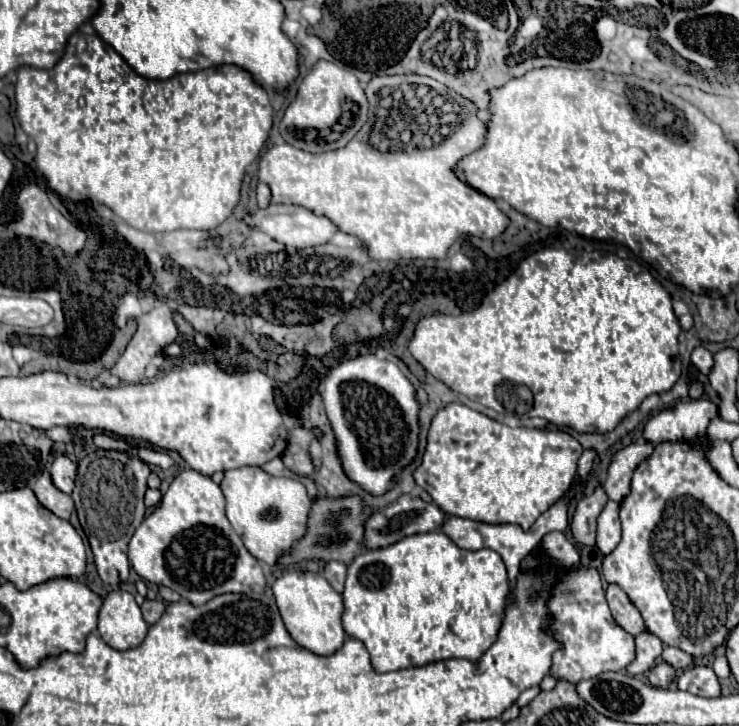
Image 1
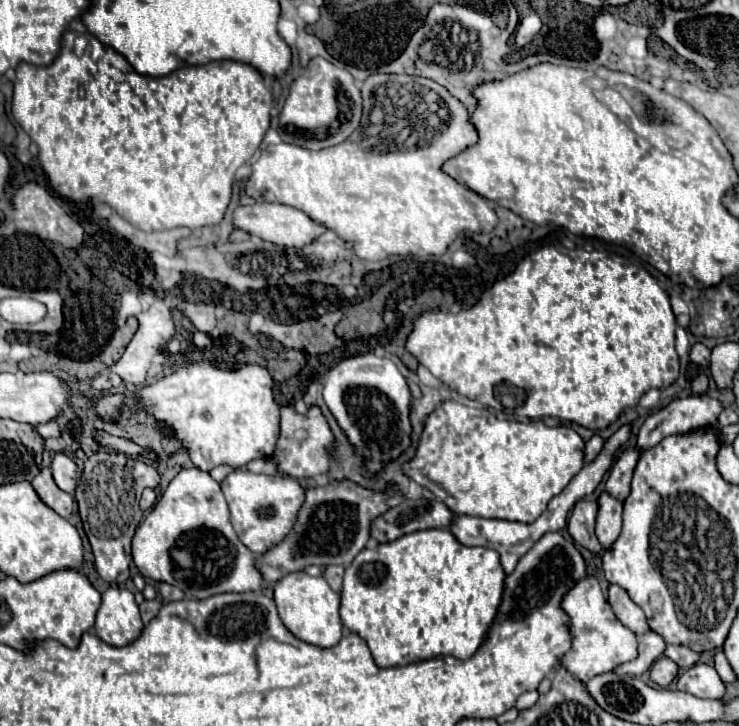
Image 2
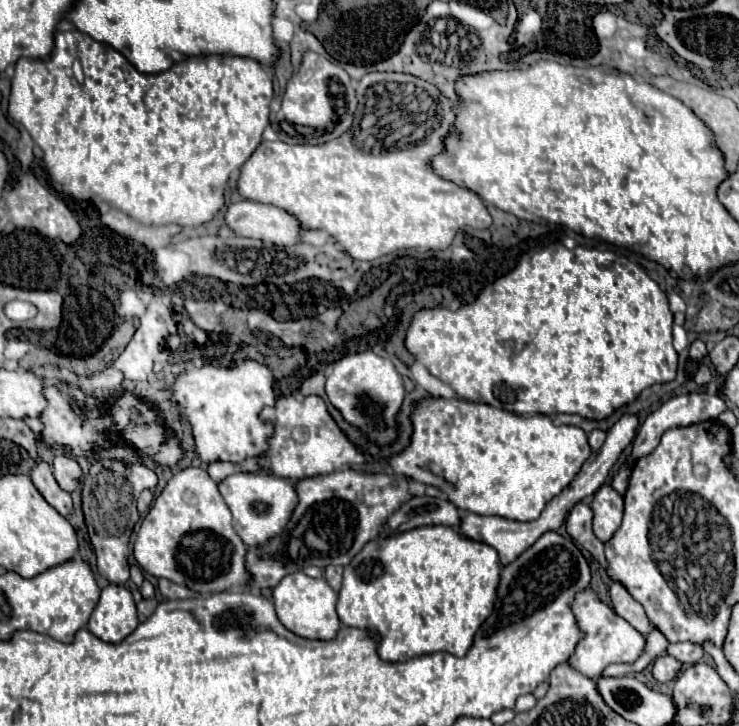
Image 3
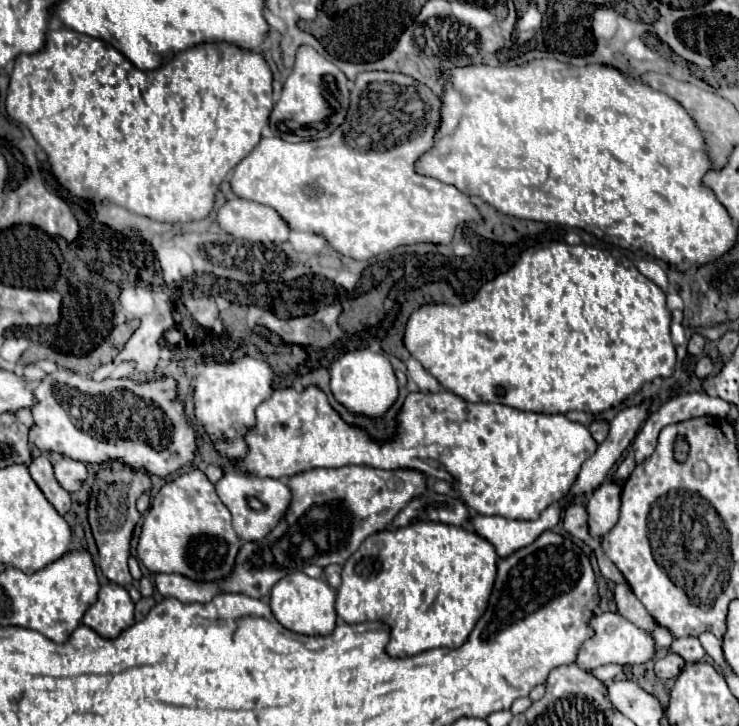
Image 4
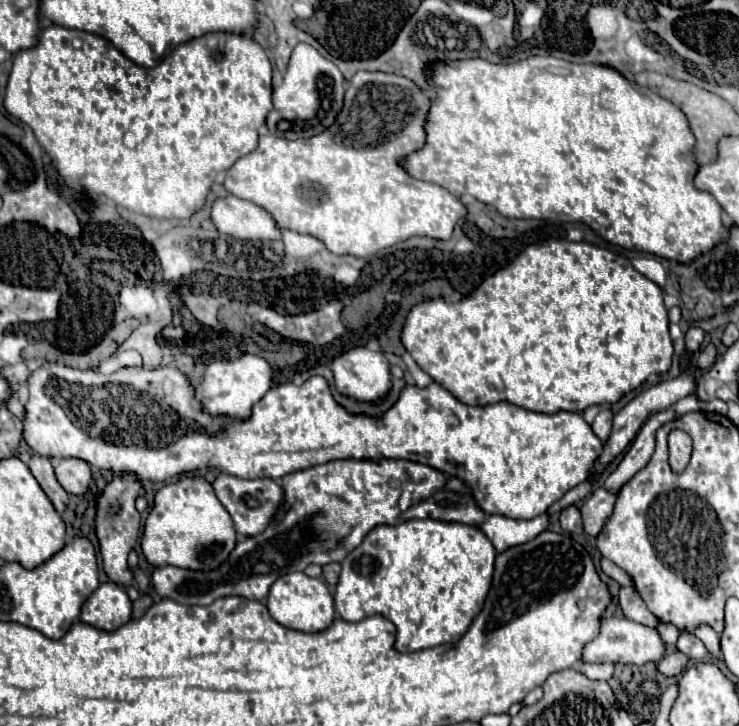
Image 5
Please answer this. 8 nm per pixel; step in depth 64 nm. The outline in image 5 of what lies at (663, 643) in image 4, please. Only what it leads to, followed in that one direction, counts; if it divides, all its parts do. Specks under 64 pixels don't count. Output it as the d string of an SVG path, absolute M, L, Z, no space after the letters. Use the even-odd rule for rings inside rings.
M658 624L658 626L656 626L656 630L658 630L658 634L660 634L662 642L666 642L666 646L668 646L668 648L672 648L672 646L676 644L678 636L680 636L680 632L678 632L672 624Z

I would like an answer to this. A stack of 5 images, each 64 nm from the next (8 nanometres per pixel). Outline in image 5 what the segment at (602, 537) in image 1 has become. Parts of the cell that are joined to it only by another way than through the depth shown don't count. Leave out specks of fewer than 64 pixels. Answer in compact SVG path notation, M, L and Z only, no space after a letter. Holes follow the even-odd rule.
M598 486L586 498L586 502L580 506L580 512L582 512L582 520L584 520L584 530L588 536L596 538L600 534L600 530L606 526L610 514L614 512L614 502L616 502L616 494L606 490L604 486Z

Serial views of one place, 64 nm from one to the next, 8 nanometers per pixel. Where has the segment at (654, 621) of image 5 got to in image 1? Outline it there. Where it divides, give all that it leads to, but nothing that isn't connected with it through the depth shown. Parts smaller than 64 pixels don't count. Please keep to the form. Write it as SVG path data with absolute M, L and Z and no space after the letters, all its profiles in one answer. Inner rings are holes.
M610 584L606 590L606 600L610 606L610 612L614 616L614 620L618 622L618 626L622 626L628 634L636 636L640 632L644 632L644 620L640 616L640 612L636 610L636 606L628 600L628 596L622 592L620 586Z

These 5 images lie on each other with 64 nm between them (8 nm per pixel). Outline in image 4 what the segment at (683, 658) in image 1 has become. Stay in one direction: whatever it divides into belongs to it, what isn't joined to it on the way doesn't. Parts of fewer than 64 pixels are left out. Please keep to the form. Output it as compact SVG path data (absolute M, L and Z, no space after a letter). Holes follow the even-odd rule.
M678 638L672 642L670 650L678 656L682 656L686 662L700 662L704 658L704 648L698 638Z

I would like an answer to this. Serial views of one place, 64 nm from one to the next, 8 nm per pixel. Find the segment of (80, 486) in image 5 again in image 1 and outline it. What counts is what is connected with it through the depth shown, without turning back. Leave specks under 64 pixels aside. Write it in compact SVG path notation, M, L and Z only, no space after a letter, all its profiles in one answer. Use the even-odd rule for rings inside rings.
M58 456L50 466L52 482L58 490L72 494L74 488L74 476L76 476L76 464L68 456Z

